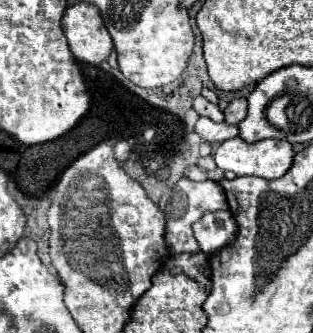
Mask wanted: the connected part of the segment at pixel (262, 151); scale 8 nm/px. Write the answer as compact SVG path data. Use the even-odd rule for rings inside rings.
M232 138L218 146L214 162L218 168L232 170L238 176L276 180L290 170L294 154L296 152L288 140L260 140L246 144L242 138Z

